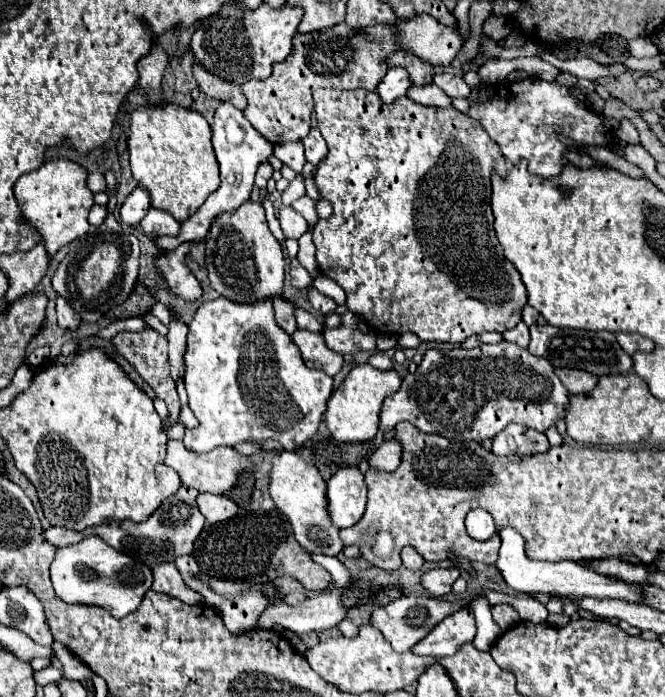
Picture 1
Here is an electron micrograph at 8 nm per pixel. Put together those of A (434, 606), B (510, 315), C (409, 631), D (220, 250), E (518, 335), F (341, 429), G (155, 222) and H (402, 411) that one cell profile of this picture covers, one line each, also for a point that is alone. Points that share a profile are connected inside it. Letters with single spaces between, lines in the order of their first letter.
A C
B
D
E
F
G
H

